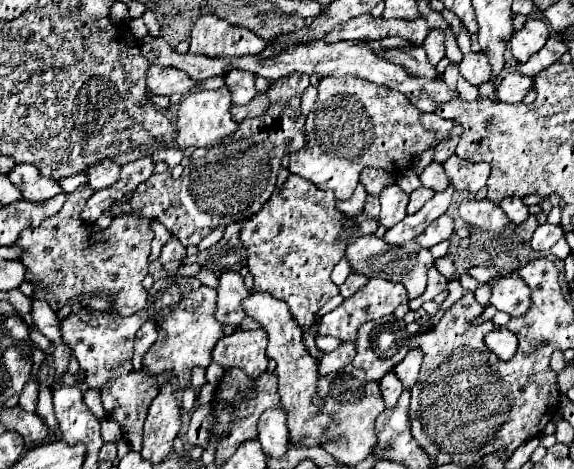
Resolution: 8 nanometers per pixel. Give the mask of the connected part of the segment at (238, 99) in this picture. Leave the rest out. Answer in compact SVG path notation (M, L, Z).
M230 70L226 74L226 86L232 94L232 104L248 104L258 92L254 88L254 76L242 70Z

